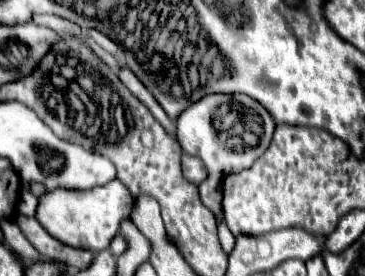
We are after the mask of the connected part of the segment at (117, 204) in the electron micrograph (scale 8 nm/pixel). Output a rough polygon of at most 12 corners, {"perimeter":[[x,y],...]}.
{"perimeter":[[112,180],[40,196],[36,220],[56,240],[102,252],[134,198]]}

